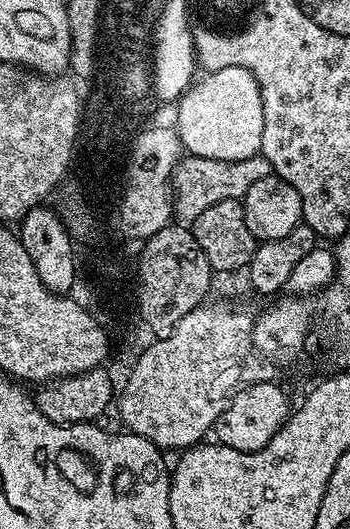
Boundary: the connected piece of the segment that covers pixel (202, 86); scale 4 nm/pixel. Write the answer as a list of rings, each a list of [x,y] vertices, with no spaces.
[[[239,66],[205,72],[202,77],[191,83],[175,104],[175,131],[182,149],[191,156],[223,162],[239,162],[258,155],[263,142],[263,98],[255,78]]]

